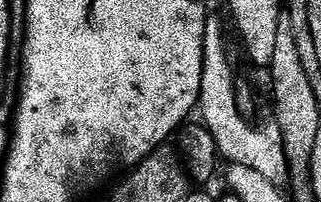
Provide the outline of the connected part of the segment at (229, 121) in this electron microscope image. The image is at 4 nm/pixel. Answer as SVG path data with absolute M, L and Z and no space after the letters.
M208 17L205 28L205 52L203 53L203 71L201 72L201 92L199 93L198 113L203 113L202 125L213 136L220 155L228 163L245 164L261 172L265 180L279 184L288 177L287 157L283 151L281 132L273 120L267 120L260 126L253 126L248 117L239 110L235 95L235 70L231 67L231 54L227 51L227 38L223 35L223 26L215 19Z

